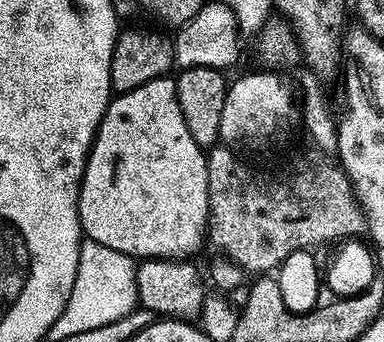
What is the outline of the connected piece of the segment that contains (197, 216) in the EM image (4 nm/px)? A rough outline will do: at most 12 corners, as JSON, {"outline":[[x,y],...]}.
{"outline":[[171,76],[117,92],[83,236],[133,259],[206,241],[208,158]]}

